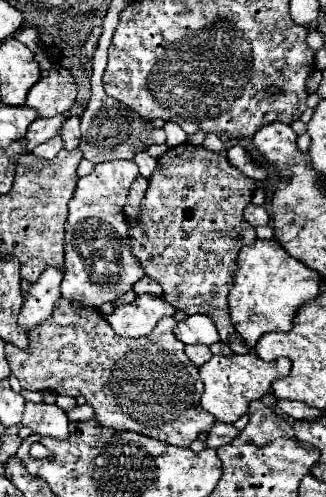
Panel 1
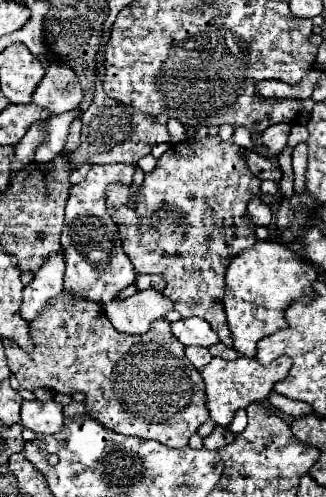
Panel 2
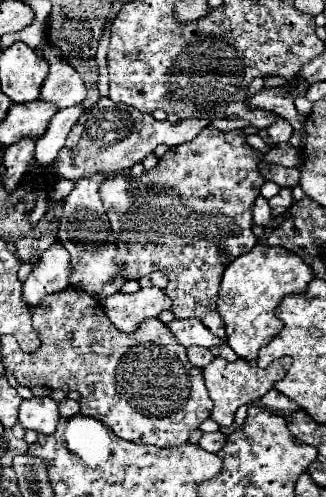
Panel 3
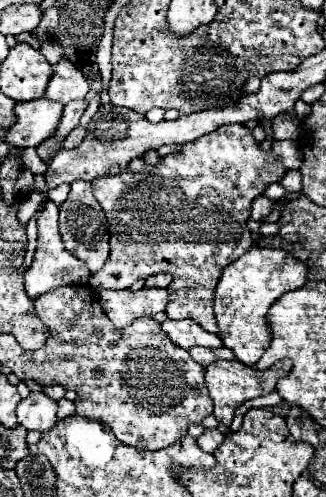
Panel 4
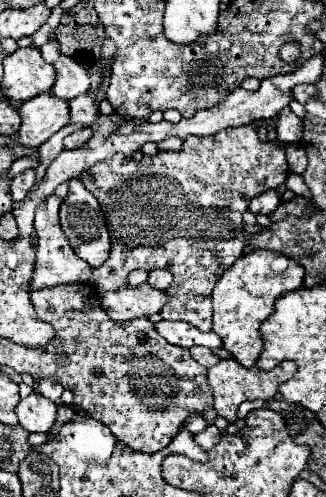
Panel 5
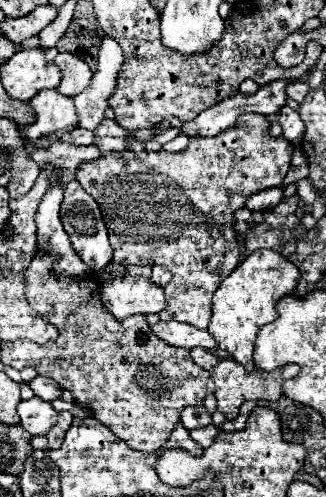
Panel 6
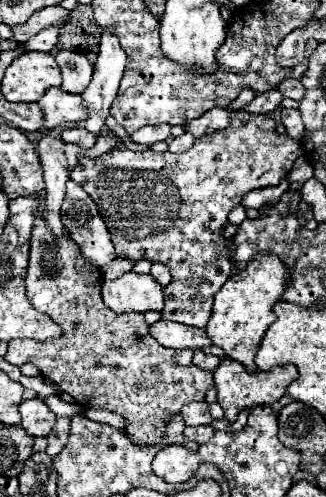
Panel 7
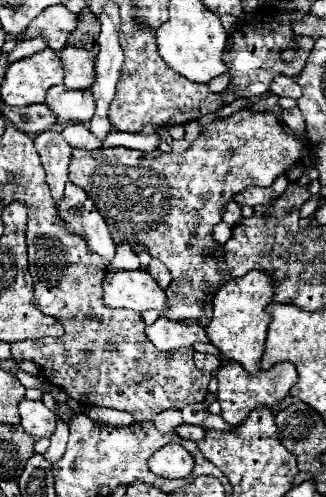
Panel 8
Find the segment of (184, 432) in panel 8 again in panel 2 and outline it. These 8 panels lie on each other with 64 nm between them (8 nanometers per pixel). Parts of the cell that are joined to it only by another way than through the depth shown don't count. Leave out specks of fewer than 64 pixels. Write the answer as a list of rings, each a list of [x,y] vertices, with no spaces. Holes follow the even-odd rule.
[[[216,426],[214,432],[212,432],[210,436],[204,438],[204,446],[206,446],[208,450],[218,450],[218,448],[230,444],[232,440],[234,440],[234,432],[230,432],[228,428],[220,428],[220,426]]]

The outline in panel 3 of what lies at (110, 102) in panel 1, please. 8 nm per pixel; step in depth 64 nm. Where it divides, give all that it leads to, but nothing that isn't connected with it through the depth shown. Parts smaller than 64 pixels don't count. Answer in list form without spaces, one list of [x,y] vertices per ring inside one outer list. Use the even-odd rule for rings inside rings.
[[[100,98],[94,108],[90,108],[88,118],[84,122],[84,136],[80,138],[78,146],[72,150],[62,150],[58,158],[52,164],[52,170],[60,178],[78,180],[84,176],[92,176],[96,172],[108,172],[114,174],[118,170],[128,170],[134,164],[142,162],[158,144],[166,146],[178,146],[188,140],[194,140],[194,136],[200,134],[202,128],[206,128],[210,122],[206,118],[196,120],[178,120],[178,124],[170,124],[168,120],[158,122],[152,114],[138,112],[132,106],[116,104],[110,98]]]

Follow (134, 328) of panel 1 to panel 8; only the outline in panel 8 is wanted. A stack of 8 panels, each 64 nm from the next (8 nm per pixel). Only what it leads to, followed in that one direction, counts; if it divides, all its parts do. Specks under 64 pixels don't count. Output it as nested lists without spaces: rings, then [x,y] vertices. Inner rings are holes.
[[[124,270],[104,278],[104,304],[108,304],[108,308],[130,308],[138,314],[150,308],[164,312],[166,296],[150,274]]]

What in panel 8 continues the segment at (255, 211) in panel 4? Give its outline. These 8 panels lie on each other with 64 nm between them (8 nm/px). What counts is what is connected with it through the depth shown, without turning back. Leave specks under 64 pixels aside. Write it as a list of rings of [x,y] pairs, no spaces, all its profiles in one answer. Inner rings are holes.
[[[280,174],[276,178],[276,182],[270,188],[246,188],[244,192],[240,192],[236,196],[238,204],[246,204],[246,206],[256,206],[256,204],[270,204],[272,200],[276,200],[284,188],[290,184],[290,180],[286,178],[286,174]]]

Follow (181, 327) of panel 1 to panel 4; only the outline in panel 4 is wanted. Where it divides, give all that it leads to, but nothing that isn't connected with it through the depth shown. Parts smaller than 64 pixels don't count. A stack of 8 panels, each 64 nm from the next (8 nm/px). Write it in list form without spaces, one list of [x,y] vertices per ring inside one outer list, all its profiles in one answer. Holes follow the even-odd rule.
[[[166,320],[160,328],[170,336],[170,340],[174,344],[178,344],[184,350],[188,350],[192,346],[208,346],[208,348],[222,346],[220,336],[206,332],[194,320]]]

